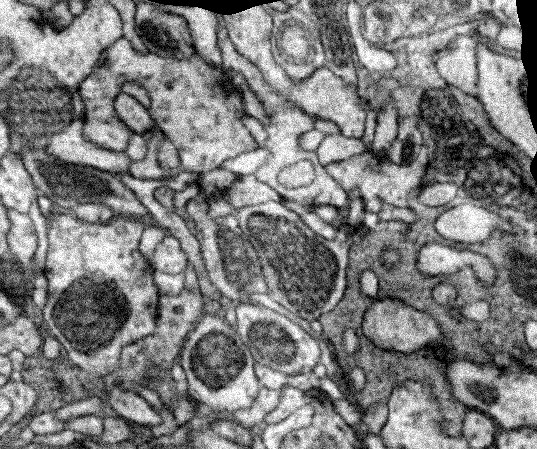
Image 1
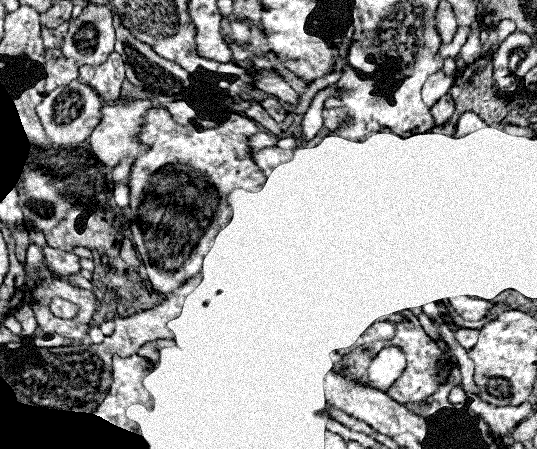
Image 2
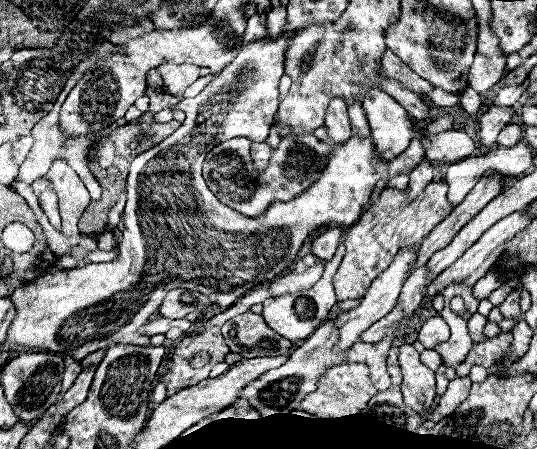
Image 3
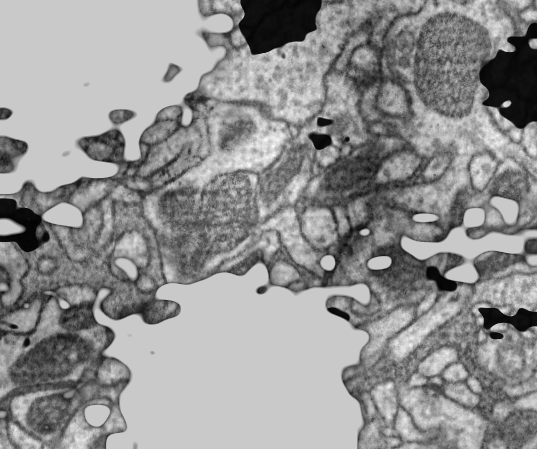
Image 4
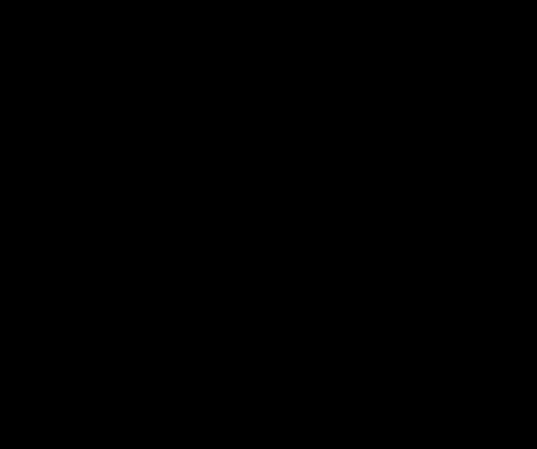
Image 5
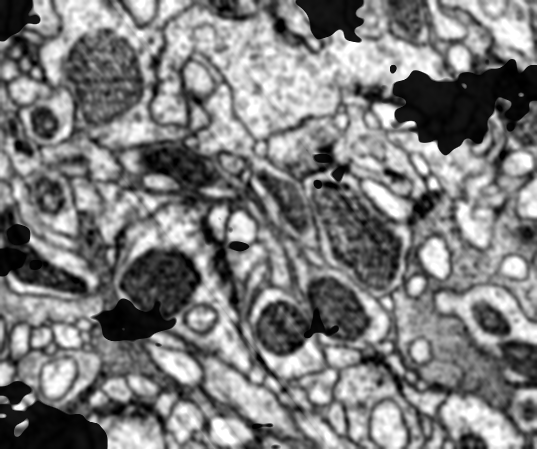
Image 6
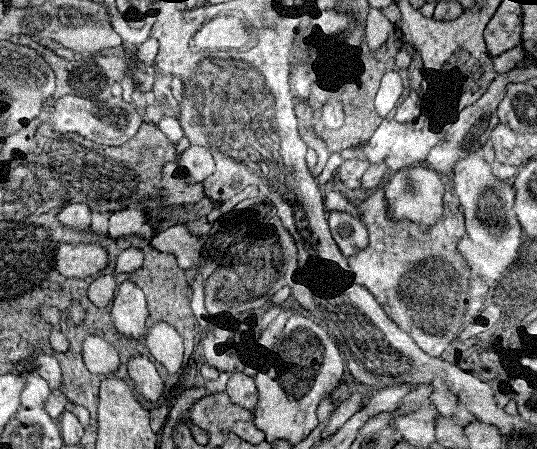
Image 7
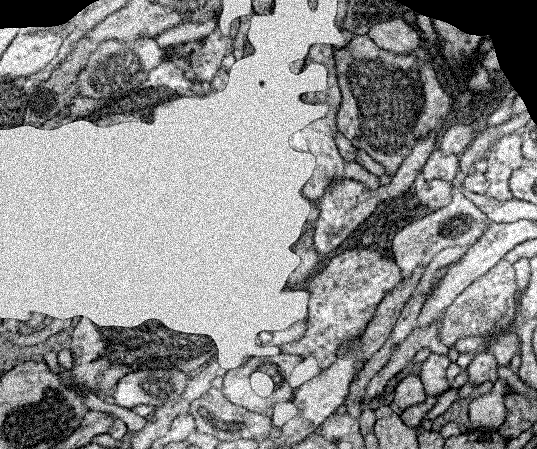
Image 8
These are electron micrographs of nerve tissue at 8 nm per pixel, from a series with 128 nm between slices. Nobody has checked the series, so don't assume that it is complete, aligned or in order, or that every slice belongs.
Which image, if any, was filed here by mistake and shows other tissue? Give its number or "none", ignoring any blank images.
none

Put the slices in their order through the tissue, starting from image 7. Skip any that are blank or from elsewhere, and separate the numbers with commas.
7, 2, 1, 6, 4, 8, 3

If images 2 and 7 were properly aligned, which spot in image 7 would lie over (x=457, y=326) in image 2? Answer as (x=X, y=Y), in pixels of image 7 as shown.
(x=170, y=410)

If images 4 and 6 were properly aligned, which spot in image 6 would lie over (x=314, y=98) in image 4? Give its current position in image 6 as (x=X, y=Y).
(x=241, y=109)

